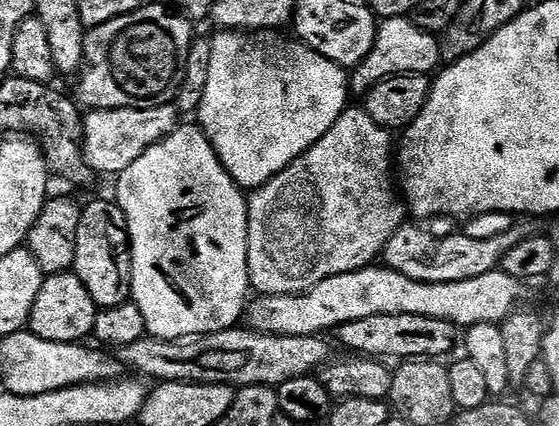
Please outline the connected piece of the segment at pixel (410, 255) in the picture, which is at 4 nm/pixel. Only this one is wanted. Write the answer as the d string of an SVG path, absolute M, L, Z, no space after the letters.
M536 218L516 222L508 232L490 240L470 239L461 232L454 233L446 239L437 239L421 225L418 227L403 224L392 236L392 240L388 240L384 262L389 269L421 282L448 284L456 280L472 280L472 276L484 276L484 272L499 269L504 256L508 256L508 252L512 252L516 244L521 244L523 240L528 240L540 232L539 222L541 221Z

